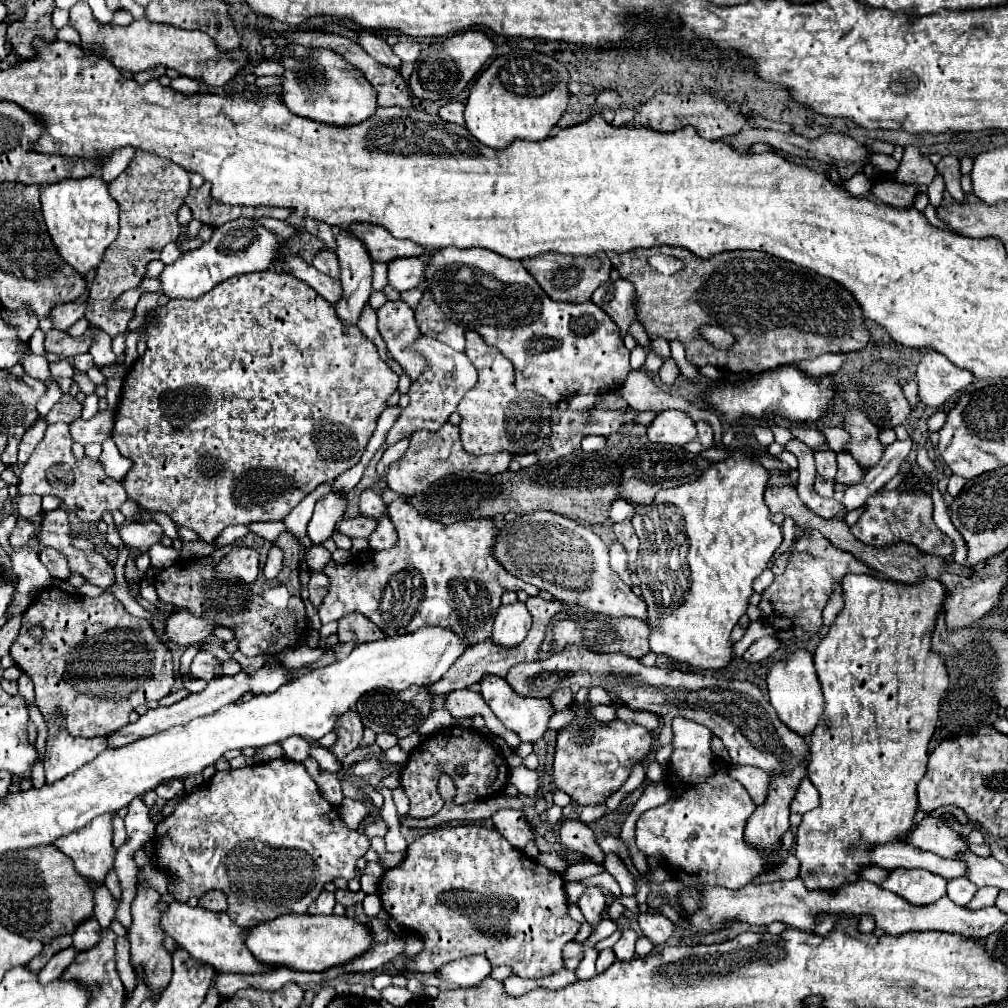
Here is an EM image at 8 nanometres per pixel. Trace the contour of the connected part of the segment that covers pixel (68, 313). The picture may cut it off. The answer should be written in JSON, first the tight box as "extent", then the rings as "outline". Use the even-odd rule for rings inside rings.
{"extent":[48,302,86,330],"outline":[[[70,302],[70,304],[60,304],[58,308],[52,308],[48,314],[48,320],[52,322],[54,330],[68,330],[76,320],[84,316],[86,302]]]}

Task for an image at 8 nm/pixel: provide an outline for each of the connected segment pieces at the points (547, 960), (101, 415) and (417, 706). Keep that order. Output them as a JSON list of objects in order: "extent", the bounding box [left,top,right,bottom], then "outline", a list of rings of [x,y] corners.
[{"extent":[380,824,580,978],"outline":[[[456,824],[456,826],[438,826],[428,830],[424,836],[416,838],[406,852],[406,858],[402,860],[400,866],[390,868],[384,872],[384,876],[380,878],[380,894],[382,894],[382,908],[404,928],[416,930],[424,936],[424,952],[416,958],[410,958],[406,962],[406,970],[416,970],[416,972],[436,972],[442,964],[464,958],[464,956],[472,956],[472,954],[482,954],[490,960],[490,964],[494,966],[510,966],[516,976],[520,978],[544,978],[550,976],[552,972],[564,968],[564,960],[562,960],[562,948],[566,942],[574,940],[574,936],[578,934],[580,924],[574,922],[568,916],[568,900],[566,900],[566,890],[564,890],[564,878],[562,874],[548,870],[546,866],[538,864],[536,860],[528,858],[522,850],[512,848],[508,844],[508,840],[492,828],[484,828],[484,826],[474,826],[474,824]]]},{"extent":[70,412,114,446],"outline":[[[98,412],[92,420],[74,420],[70,424],[70,432],[72,432],[72,440],[86,446],[92,442],[102,444],[114,428],[114,414],[112,412]]]},{"extent":[356,686,432,738],"outline":[[[420,686],[420,688],[406,688],[402,692],[368,692],[366,696],[362,696],[362,700],[358,700],[356,710],[364,722],[366,728],[370,728],[372,732],[380,734],[380,732],[388,732],[394,734],[396,738],[406,738],[414,732],[418,732],[418,728],[422,726],[422,722],[428,718],[428,714],[432,704],[432,694],[428,686]]]}]

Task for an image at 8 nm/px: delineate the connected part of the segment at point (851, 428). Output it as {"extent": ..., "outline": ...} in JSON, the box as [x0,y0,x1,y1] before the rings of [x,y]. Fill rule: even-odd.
{"extent":[844,408,884,468],"outline":[[[858,408],[848,410],[844,430],[850,434],[848,452],[856,458],[856,462],[868,468],[878,464],[884,452],[884,446],[878,440],[878,428]]]}

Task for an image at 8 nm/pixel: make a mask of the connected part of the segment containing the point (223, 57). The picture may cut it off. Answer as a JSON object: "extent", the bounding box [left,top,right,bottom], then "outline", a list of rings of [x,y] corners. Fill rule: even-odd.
{"extent":[70,2,248,86],"outline":[[[86,2],[74,4],[74,8],[70,10],[70,26],[80,34],[80,46],[86,52],[94,56],[106,56],[116,68],[130,70],[132,74],[164,66],[174,68],[178,74],[184,74],[188,78],[204,80],[208,86],[224,86],[236,76],[236,72],[246,64],[248,58],[244,50],[234,50],[232,54],[218,52],[214,40],[210,40],[210,36],[206,36],[204,32],[178,30],[174,26],[150,22],[146,18],[134,20],[130,26],[100,24]]]}

